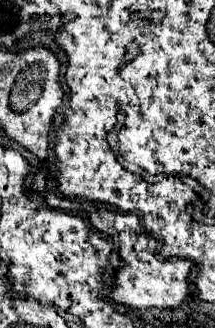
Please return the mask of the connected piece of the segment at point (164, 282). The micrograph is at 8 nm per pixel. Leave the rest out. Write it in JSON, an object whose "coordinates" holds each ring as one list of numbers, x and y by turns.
{"coordinates":[[149,241,149,249,145,251,145,261,141,261,139,267,123,267,115,279,117,279,117,287,111,293,111,299,129,307,137,307,137,309,147,309,147,307,177,307,183,303,183,299,189,293,189,271,193,267,193,263,189,259,165,259,161,255,157,255,155,251,155,241]]}

